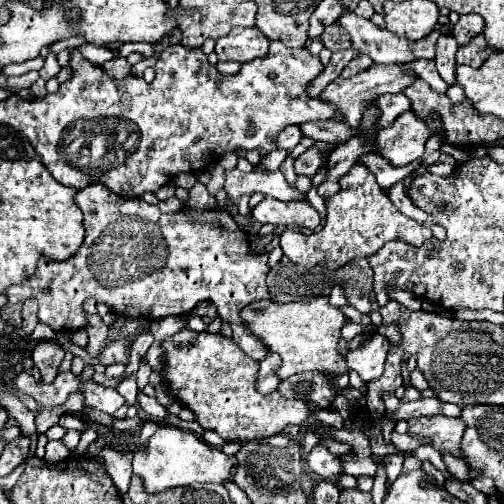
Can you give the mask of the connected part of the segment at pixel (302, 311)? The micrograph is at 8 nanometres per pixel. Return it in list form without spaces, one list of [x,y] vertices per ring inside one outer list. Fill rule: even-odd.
[[[315,297],[307,303],[275,303],[269,299],[257,299],[243,307],[241,319],[251,335],[261,339],[269,351],[277,351],[281,355],[281,367],[277,371],[281,379],[303,371],[323,371],[329,375],[347,373],[345,357],[337,353],[341,325],[347,317],[337,307],[331,307],[327,297]]]

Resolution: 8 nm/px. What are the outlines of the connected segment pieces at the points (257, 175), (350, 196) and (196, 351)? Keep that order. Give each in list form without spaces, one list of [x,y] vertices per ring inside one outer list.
[[[231,169],[225,173],[225,187],[231,201],[237,201],[243,195],[263,193],[267,197],[275,197],[279,201],[295,201],[305,199],[295,187],[289,187],[283,173],[263,173],[263,171],[251,171],[243,173],[239,169]]]
[[[355,163],[349,173],[345,173],[339,179],[339,193],[325,199],[327,205],[327,219],[321,231],[313,235],[303,235],[299,231],[287,229],[281,233],[281,249],[283,253],[303,267],[313,265],[325,265],[329,269],[337,269],[345,263],[351,263],[359,257],[369,257],[377,249],[381,249],[387,241],[401,239],[405,243],[411,243],[415,247],[423,245],[427,239],[431,239],[431,229],[425,225],[419,225],[411,217],[405,217],[385,195],[385,191],[375,181],[375,175],[363,165]]]
[[[181,329],[163,343],[165,349],[165,379],[171,395],[195,411],[197,421],[203,429],[213,429],[227,441],[259,441],[271,435],[279,435],[287,425],[313,427],[309,405],[299,399],[285,399],[277,391],[261,395],[255,389],[255,377],[259,361],[243,355],[239,345],[221,337],[221,333],[195,333]]]

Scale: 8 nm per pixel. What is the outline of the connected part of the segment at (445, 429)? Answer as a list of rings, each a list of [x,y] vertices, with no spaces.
[[[433,415],[433,417],[415,417],[409,419],[409,435],[423,435],[437,451],[449,451],[455,457],[461,457],[461,437],[463,437],[463,421],[461,419],[453,419],[453,417],[445,417],[441,415]]]

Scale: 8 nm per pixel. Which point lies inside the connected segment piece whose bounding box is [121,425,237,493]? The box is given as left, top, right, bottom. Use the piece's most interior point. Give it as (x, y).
(173, 458)

